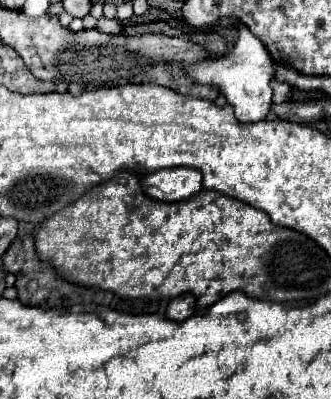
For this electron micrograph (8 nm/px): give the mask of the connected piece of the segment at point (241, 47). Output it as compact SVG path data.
M241 28L239 30L239 40L235 42L233 50L219 58L219 60L207 60L201 64L195 64L187 70L191 80L197 80L201 84L215 84L219 88L219 92L227 98L227 102L235 108L235 116L241 122L259 122L267 116L269 108L271 108L271 96L273 90L269 86L271 78L273 78L273 58L269 56L269 50L247 30Z

